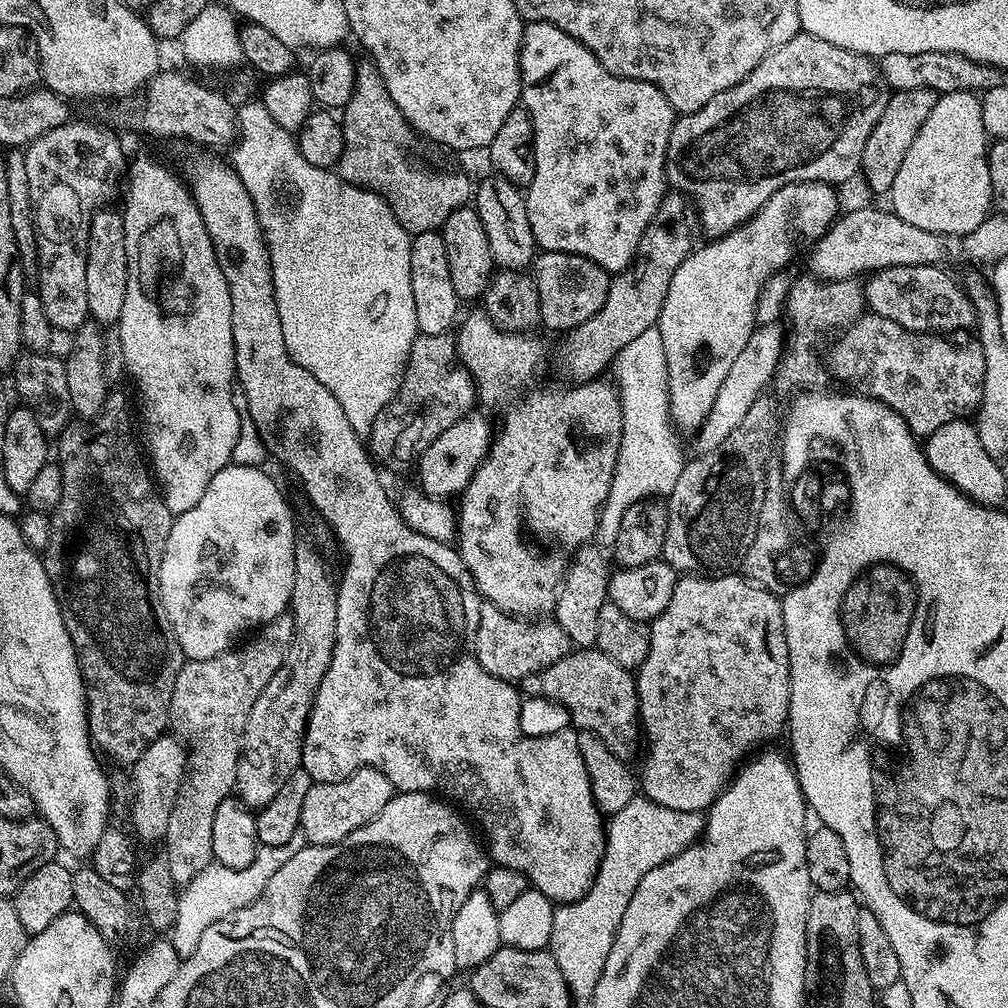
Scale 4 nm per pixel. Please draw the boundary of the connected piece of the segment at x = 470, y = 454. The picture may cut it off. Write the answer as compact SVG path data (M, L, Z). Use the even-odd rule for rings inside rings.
M473 410L458 422L454 422L454 426L442 430L442 434L438 434L438 438L434 438L434 442L430 442L427 450L419 456L420 484L418 488L424 495L433 498L448 498L448 495L454 492L459 493L468 484L480 461L488 455L494 428L491 428L487 418L479 416L478 412Z

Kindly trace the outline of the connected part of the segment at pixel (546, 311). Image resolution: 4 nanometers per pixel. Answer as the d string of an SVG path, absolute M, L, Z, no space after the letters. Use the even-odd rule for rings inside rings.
M541 251L534 261L534 275L538 286L540 323L545 329L553 328L559 334L571 332L598 314L608 297L608 271L578 254Z

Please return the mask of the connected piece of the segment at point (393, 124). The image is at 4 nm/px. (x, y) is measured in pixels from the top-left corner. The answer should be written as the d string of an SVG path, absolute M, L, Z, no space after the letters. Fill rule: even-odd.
M361 59L356 65L356 81L352 98L344 105L339 117L344 149L340 155L338 175L348 184L357 184L368 192L381 196L390 206L394 218L409 234L434 232L443 228L454 210L465 207L473 199L474 184L460 172L435 172L419 168L408 161L406 153L392 136L409 135L408 123L394 106L382 74L378 74L371 59Z

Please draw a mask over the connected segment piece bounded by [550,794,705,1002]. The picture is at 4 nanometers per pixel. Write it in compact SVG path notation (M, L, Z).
M637 794L630 802L626 802L626 806L622 806L622 810L615 812L607 821L604 857L590 890L581 900L556 904L552 909L554 922L550 934L550 951L558 962L558 970L562 970L562 978L566 978L566 986L572 992L573 1001L586 1002L594 994L594 986L598 986L598 978L602 978L602 970L606 966L606 954L610 954L614 934L622 922L622 914L626 914L626 906L630 906L634 890L638 890L638 882L642 882L650 870L695 844L703 833L704 821L705 817L699 812L658 806L643 794Z

